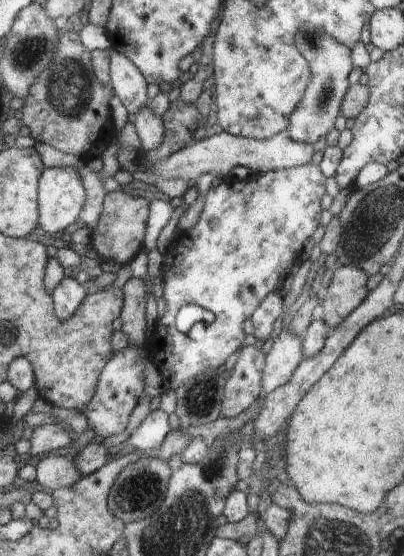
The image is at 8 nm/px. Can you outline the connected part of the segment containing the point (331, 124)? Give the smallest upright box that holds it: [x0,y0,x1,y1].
[285,23,356,145]

